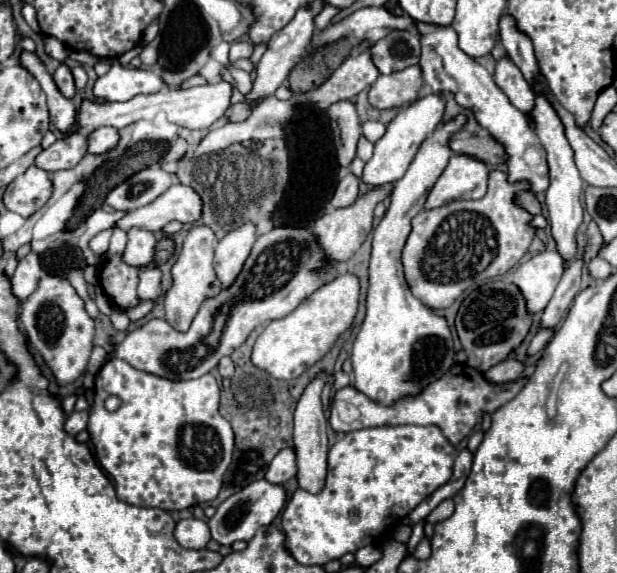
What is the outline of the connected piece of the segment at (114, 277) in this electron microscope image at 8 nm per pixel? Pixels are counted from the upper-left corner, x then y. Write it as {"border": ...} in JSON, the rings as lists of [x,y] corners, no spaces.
{"border":[[[114,254],[104,260],[100,268],[100,286],[116,308],[128,310],[142,302],[136,288],[140,282],[140,272],[144,270],[146,266],[128,266],[122,260],[122,254]]]}

